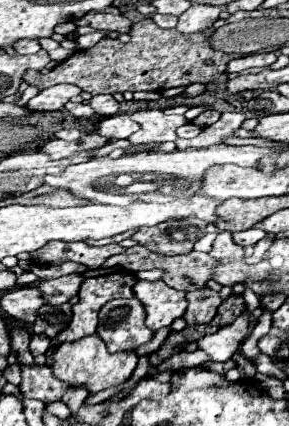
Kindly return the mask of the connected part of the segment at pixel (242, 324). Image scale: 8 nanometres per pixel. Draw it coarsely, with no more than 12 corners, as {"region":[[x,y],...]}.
{"region":[[249,319],[199,339],[211,361],[229,361],[249,333]]}

